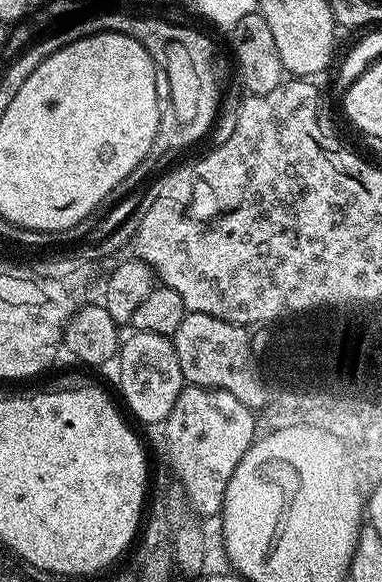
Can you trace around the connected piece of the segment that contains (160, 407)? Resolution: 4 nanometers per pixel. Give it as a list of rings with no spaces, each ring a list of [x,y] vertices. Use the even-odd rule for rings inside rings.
[[[132,331],[121,342],[118,348],[118,364],[120,363],[120,395],[124,398],[123,406],[128,406],[127,414],[133,420],[140,423],[163,424],[165,417],[174,409],[174,401],[178,401],[178,393],[185,387],[182,377],[182,365],[178,365],[178,355],[174,353],[174,345],[171,338],[158,333],[146,333],[145,331]]]

